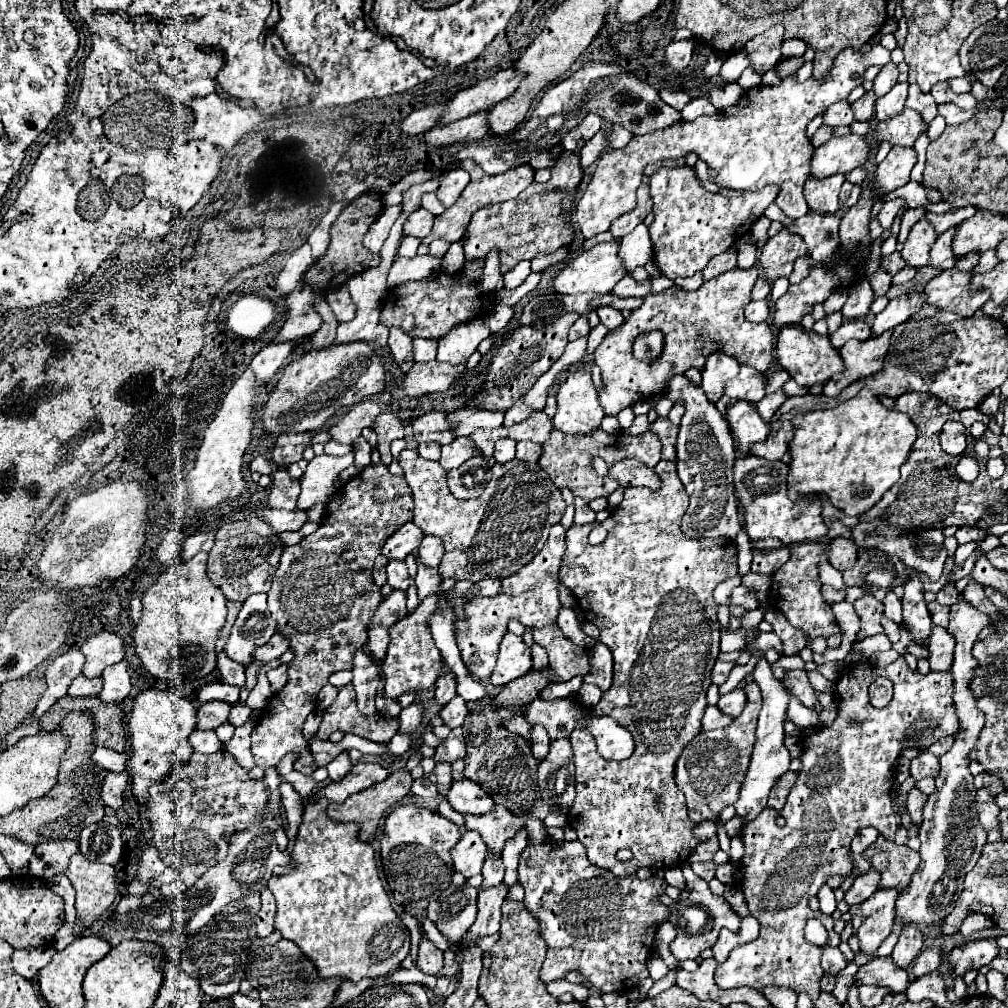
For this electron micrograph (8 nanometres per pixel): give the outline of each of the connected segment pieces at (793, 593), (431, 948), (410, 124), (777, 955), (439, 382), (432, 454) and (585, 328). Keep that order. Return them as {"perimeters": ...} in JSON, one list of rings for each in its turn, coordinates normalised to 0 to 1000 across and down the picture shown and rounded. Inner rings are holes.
{"perimeters":[[[[798,538],[786,540],[782,544],[784,556],[772,567],[766,569],[764,599],[774,605],[788,623],[800,629],[800,641],[804,641],[808,633],[823,633],[825,629],[835,629],[831,617],[827,615],[823,599],[819,599],[813,589],[815,579],[812,575],[812,550],[815,546],[821,548],[821,542],[817,538]]],[[[419,927],[417,931],[417,942],[415,942],[415,960],[421,966],[435,966],[435,962],[440,958],[438,944],[431,938],[431,935]]],[[[438,103],[433,105],[423,105],[419,109],[411,109],[409,113],[405,113],[399,121],[397,121],[397,129],[405,135],[413,135],[417,131],[427,129],[429,125],[433,125],[435,117],[438,113]]],[[[897,653],[887,655],[879,663],[849,663],[839,661],[829,677],[829,687],[833,690],[831,710],[823,722],[810,722],[804,728],[798,730],[798,744],[796,744],[796,764],[788,778],[788,782],[782,788],[782,794],[774,808],[780,812],[780,819],[770,819],[770,804],[758,802],[752,812],[738,817],[734,831],[740,839],[738,851],[734,855],[734,883],[740,891],[742,901],[746,901],[746,907],[754,915],[754,929],[738,938],[730,938],[724,948],[712,956],[710,960],[710,976],[714,980],[734,980],[742,978],[752,984],[756,984],[762,978],[780,978],[788,982],[790,986],[802,984],[804,992],[810,992],[813,988],[813,970],[817,968],[817,962],[813,958],[813,948],[817,944],[815,938],[806,937],[798,931],[798,917],[804,911],[813,911],[815,917],[821,923],[821,938],[831,938],[833,929],[827,925],[827,913],[825,909],[806,905],[802,901],[802,893],[810,889],[815,877],[825,867],[839,869],[845,863],[845,857],[841,853],[841,841],[845,831],[853,821],[867,819],[873,827],[887,833],[887,825],[891,819],[891,812],[883,798],[883,784],[887,780],[887,758],[893,746],[901,740],[907,742],[921,742],[923,738],[931,736],[937,730],[944,730],[946,724],[950,724],[950,712],[946,704],[946,673],[942,667],[929,667],[923,665],[921,669],[907,667],[901,663]],[[867,671],[879,671],[887,677],[887,690],[881,700],[867,702],[861,694],[861,681]]],[[[427,357],[421,361],[413,359],[413,363],[403,371],[401,385],[405,393],[421,393],[429,389],[438,389],[444,383],[448,383],[450,375],[460,365],[462,365],[462,357],[452,363],[444,359],[435,359],[435,357]]],[[[419,438],[415,442],[415,450],[423,456],[435,456],[437,454],[437,440],[435,438]]],[[[575,313],[575,315],[567,321],[565,331],[563,331],[563,337],[565,337],[565,339],[567,339],[567,337],[573,337],[573,335],[577,335],[577,333],[583,333],[583,329],[585,329],[583,315],[581,315],[581,313]]]]}

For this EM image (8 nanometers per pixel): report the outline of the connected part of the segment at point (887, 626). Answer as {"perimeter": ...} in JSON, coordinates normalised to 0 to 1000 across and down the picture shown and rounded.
{"perimeter":[[[875,613],[875,621],[877,621],[877,629],[883,633],[883,637],[891,637],[893,635],[893,623],[891,623],[891,619],[887,619],[881,613]]]}

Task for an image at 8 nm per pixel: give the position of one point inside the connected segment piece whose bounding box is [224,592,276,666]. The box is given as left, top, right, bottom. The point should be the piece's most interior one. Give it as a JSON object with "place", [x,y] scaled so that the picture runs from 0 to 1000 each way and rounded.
{"place":[251,622]}

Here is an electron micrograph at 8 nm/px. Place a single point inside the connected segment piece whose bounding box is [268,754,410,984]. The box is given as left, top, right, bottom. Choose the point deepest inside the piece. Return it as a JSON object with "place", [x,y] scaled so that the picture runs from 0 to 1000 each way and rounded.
{"place":[328,896]}

